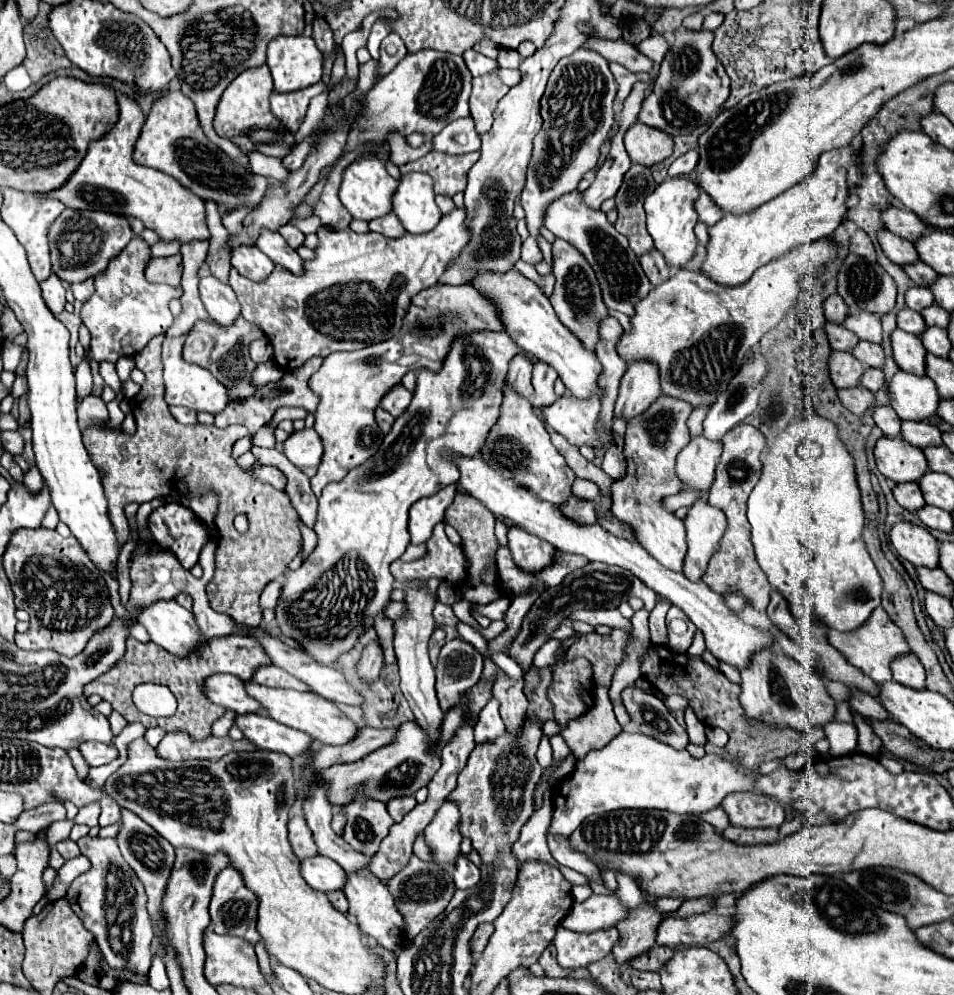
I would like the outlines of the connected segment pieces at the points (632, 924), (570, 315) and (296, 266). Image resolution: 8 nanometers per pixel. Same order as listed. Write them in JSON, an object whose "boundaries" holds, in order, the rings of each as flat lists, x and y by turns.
{"boundaries":[[[639,907,627,919,623,919,623,923,617,923,621,939,613,947,613,957,621,967,629,965,629,961,641,957,655,945,655,929,661,919,663,913]],[[555,239,553,243,553,275,557,279,555,291,551,295,551,305,559,317,559,321,589,349,595,351,595,343,599,343,599,323,609,317,609,309,603,303,601,289,595,277,595,271,583,255,571,247,563,239]],[[261,231,255,245,273,261,287,267,291,273,303,273,303,259,295,253,293,247,277,231]]]}

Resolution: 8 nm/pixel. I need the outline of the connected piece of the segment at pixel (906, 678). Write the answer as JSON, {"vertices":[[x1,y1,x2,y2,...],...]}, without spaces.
{"vertices":[[913,653,895,657,891,661,891,671,893,671,893,679,901,685,907,685,911,689,925,687,925,669]]}

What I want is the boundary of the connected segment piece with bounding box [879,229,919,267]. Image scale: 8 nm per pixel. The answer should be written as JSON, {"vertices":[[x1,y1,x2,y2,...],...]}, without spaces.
{"vertices":[[887,229,879,231,879,243,881,243,885,255,901,267,907,265,907,263,917,263,919,261,919,255,915,255,915,245,907,239,901,239,901,237,889,233]]}

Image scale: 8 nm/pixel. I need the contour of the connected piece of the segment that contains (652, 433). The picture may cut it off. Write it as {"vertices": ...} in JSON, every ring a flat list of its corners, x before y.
{"vertices":[[661,395,655,399,655,403,651,403,651,407,647,407,647,411,643,411,643,415,635,415,635,419,627,423,625,431,625,475,623,479,615,479,611,485,615,517,631,523,637,529,639,543,647,549,647,553,651,553,651,557,671,571,683,569,687,543,683,521,665,507,663,499,683,491,683,481,675,475,675,459,689,443,687,419,691,411,693,407,683,403,683,399]]}

